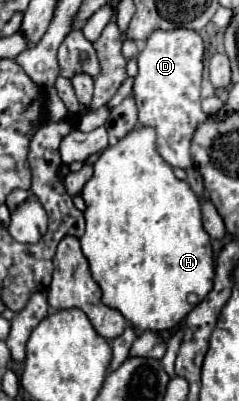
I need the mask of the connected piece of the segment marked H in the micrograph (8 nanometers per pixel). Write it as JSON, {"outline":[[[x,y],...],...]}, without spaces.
{"outline":[[[150,126],[132,128],[116,144],[100,152],[94,174],[82,190],[86,202],[86,232],[80,238],[82,254],[90,264],[92,278],[102,288],[102,302],[116,308],[138,332],[172,330],[192,310],[186,296],[194,292],[204,298],[214,282],[214,258],[210,236],[202,228],[200,202],[184,180],[178,180],[156,150],[156,130]]]}

